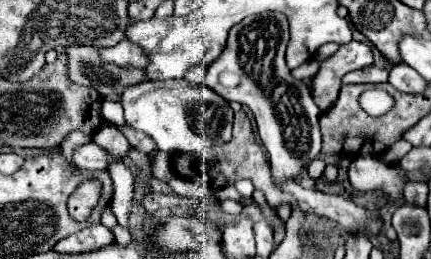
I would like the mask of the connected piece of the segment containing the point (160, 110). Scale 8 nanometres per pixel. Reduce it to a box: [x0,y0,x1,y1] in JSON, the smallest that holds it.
[121,79,233,155]

